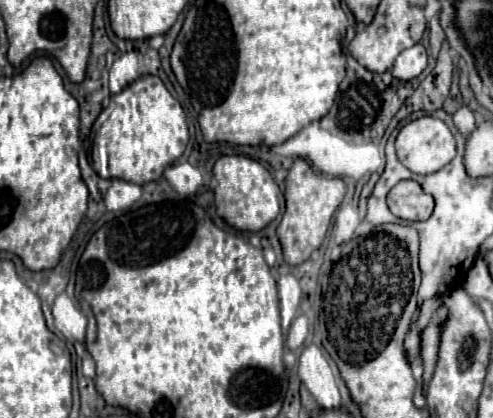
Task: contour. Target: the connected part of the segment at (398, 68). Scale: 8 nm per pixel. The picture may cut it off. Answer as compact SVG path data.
M414 44L412 48L406 48L404 52L400 52L400 56L394 62L392 74L398 80L412 80L424 72L426 64L428 64L426 48L422 44Z

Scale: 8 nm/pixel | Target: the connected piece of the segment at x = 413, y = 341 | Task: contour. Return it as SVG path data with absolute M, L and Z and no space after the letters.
M412 324L412 330L410 330L408 338L406 338L406 352L408 352L408 358L410 358L410 360L416 356L418 344L420 344L420 336L418 336L418 332L416 332L416 324Z

